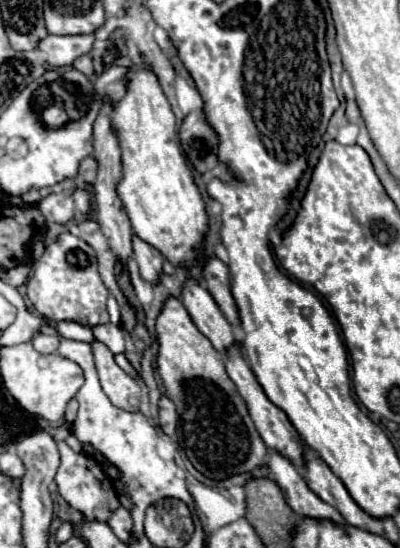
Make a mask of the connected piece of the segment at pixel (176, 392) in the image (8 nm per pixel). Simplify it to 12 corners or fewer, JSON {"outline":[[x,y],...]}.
{"outline":[[181,300],[157,318],[157,372],[179,446],[211,480],[267,446],[225,358]]}

